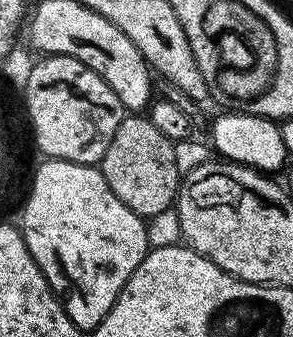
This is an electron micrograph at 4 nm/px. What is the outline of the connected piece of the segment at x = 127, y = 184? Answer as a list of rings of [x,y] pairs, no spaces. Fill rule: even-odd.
[[[128,114],[114,130],[110,146],[100,159],[99,169],[106,178],[106,186],[114,190],[118,202],[122,202],[141,218],[151,218],[171,209],[176,203],[182,183],[182,175],[174,158],[174,142],[154,126],[144,114]]]

